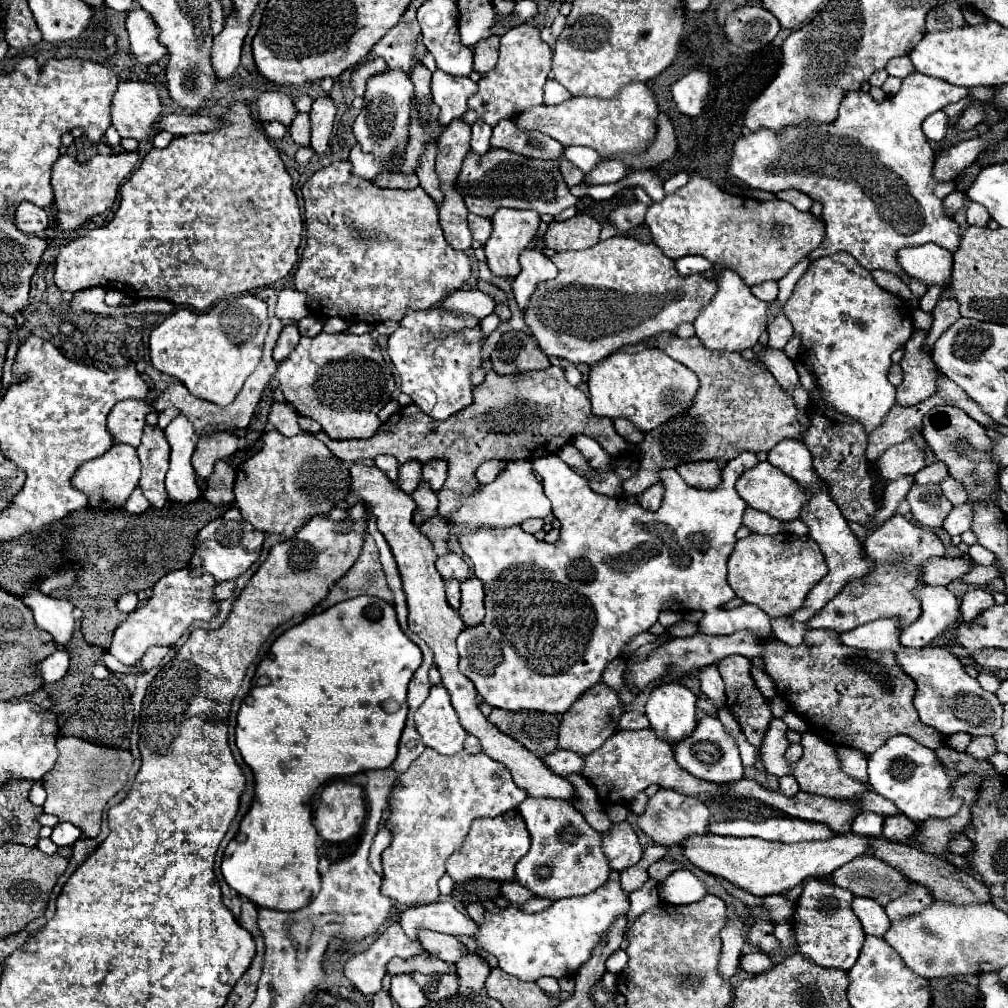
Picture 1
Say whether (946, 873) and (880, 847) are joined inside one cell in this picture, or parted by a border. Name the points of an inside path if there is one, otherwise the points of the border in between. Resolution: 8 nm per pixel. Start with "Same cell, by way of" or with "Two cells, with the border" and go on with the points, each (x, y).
Same cell, by way of (923, 868)

